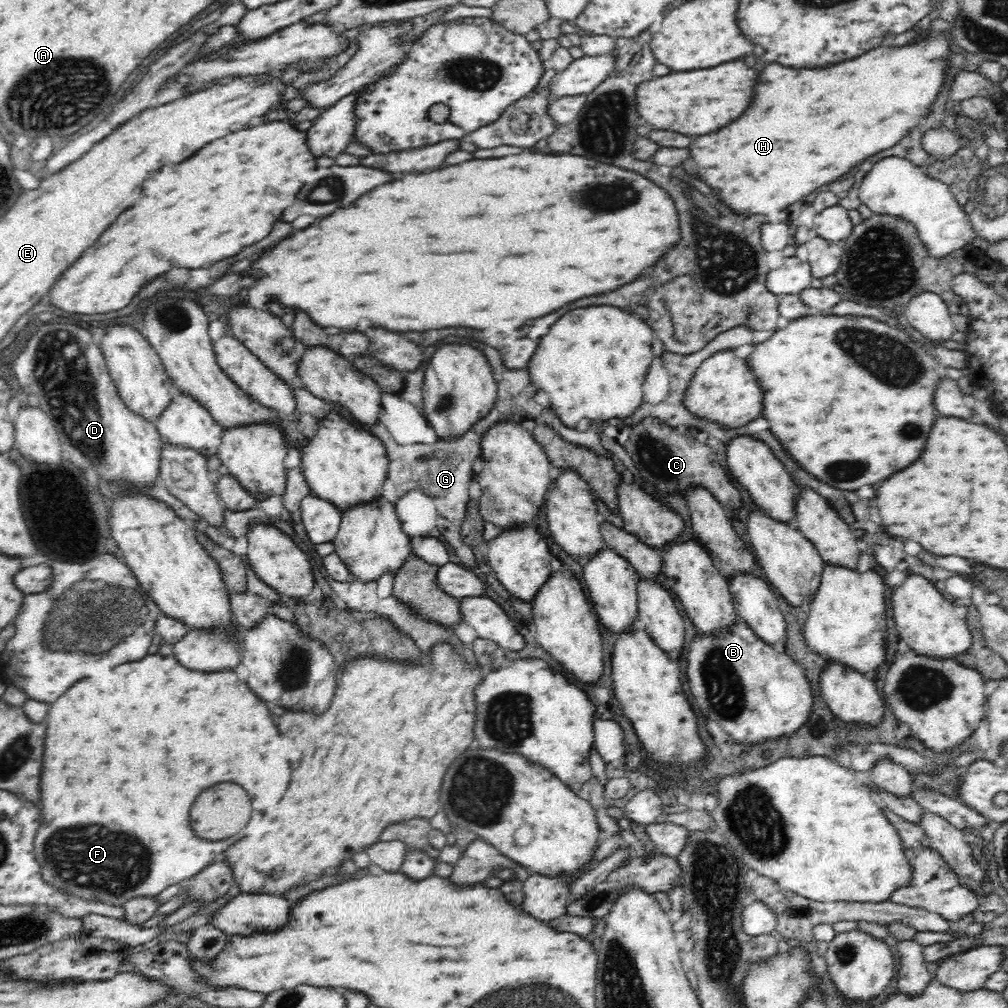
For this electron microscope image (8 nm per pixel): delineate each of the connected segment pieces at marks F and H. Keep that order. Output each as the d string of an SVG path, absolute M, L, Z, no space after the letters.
M126 648L126 662L120 652L106 652L106 656L92 656L92 668L88 670L88 676L80 682L76 682L72 688L68 688L54 704L49 708L48 730L46 730L46 754L44 754L44 772L42 772L42 816L44 824L34 840L34 852L36 860L42 868L42 876L46 882L50 882L56 888L62 888L74 896L86 898L89 902L108 902L111 906L124 906L134 896L150 898L152 894L162 892L164 888L172 886L192 878L204 868L211 865L228 850L228 846L234 845L234 840L200 840L192 828L190 828L190 808L196 800L194 796L218 782L236 782L244 786L252 796L256 796L254 808L268 810L274 806L276 800L272 800L272 794L266 794L266 786L290 786L290 766L270 766L276 758L284 754L282 736L274 724L274 718L268 710L268 706L258 700L258 696L248 688L248 684L238 680L234 669L224 669L216 672L194 671L178 663L174 655L163 656L159 653L147 654L138 662L130 660L130 648Z
M935 32L926 34L926 38L920 42L914 44L904 45L901 47L894 47L888 45L888 43L882 44L854 58L854 60L846 60L842 64L834 64L834 66L828 66L828 68L788 68L788 66L780 66L780 64L768 64L764 70L762 70L762 76L758 78L758 88L754 88L754 100L752 100L752 106L738 118L734 120L732 124L728 124L726 128L714 132L714 134L708 134L708 136L698 136L692 144L690 144L690 152L692 152L692 158L700 164L700 170L698 174L702 176L702 180L712 186L712 188L718 188L722 192L722 198L724 198L724 204L728 204L734 212L739 215L748 216L748 214L768 214L768 216L778 216L784 209L787 209L790 205L798 203L801 199L808 196L811 192L814 192L816 188L820 186L833 185L836 187L836 180L843 174L848 173L850 168L858 166L860 162L864 162L865 159L882 152L888 148L892 148L894 144L898 144L922 118L926 118L932 110L932 104L936 102L938 94L944 90L950 73L948 73L948 66L950 61L948 58L951 56L950 44L948 38L943 33Z

